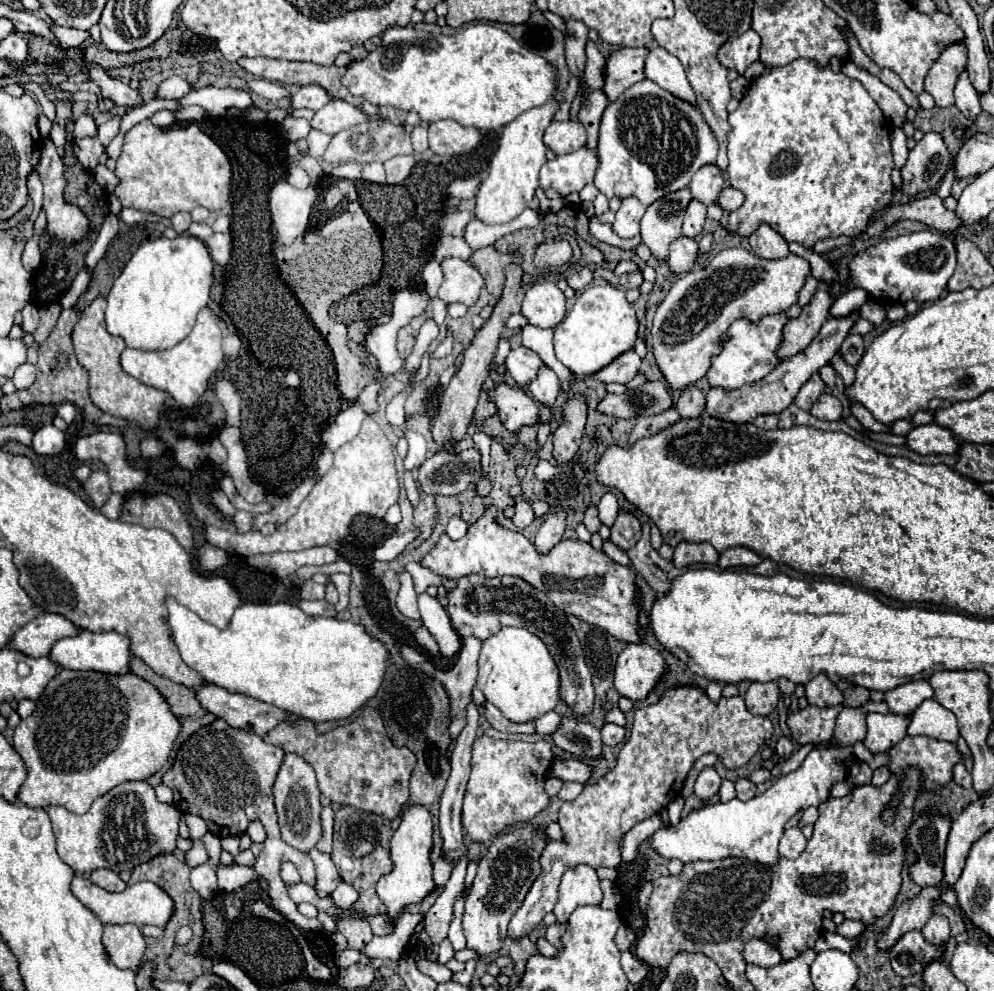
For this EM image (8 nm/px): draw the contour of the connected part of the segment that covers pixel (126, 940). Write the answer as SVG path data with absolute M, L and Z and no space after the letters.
M124 924L124 926L104 926L102 944L110 956L110 960L118 968L138 970L140 962L144 958L144 936L136 924Z

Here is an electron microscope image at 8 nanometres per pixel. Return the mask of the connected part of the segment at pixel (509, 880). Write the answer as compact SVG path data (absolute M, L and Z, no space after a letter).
M522 824L520 828L512 828L508 834L500 834L494 838L486 856L482 856L478 864L478 874L466 898L466 912L462 926L468 940L468 948L476 950L480 956L488 952L498 952L502 948L508 922L522 906L524 896L528 894L530 886L542 872L540 856L546 844L548 836L544 828L534 824Z

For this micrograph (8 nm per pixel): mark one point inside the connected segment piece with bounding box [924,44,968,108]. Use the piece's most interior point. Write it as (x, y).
(940, 82)

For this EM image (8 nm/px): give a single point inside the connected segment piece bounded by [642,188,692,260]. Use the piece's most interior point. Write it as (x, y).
(662, 223)

